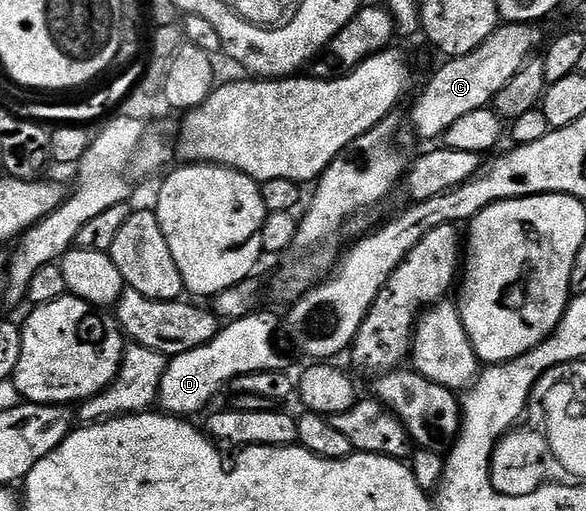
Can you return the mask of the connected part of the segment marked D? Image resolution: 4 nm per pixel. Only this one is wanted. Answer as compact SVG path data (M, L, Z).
M252 312L244 318L228 321L203 347L172 357L161 380L158 405L172 416L199 414L236 378L253 372L283 370L283 358L275 347L275 318L259 313Z

